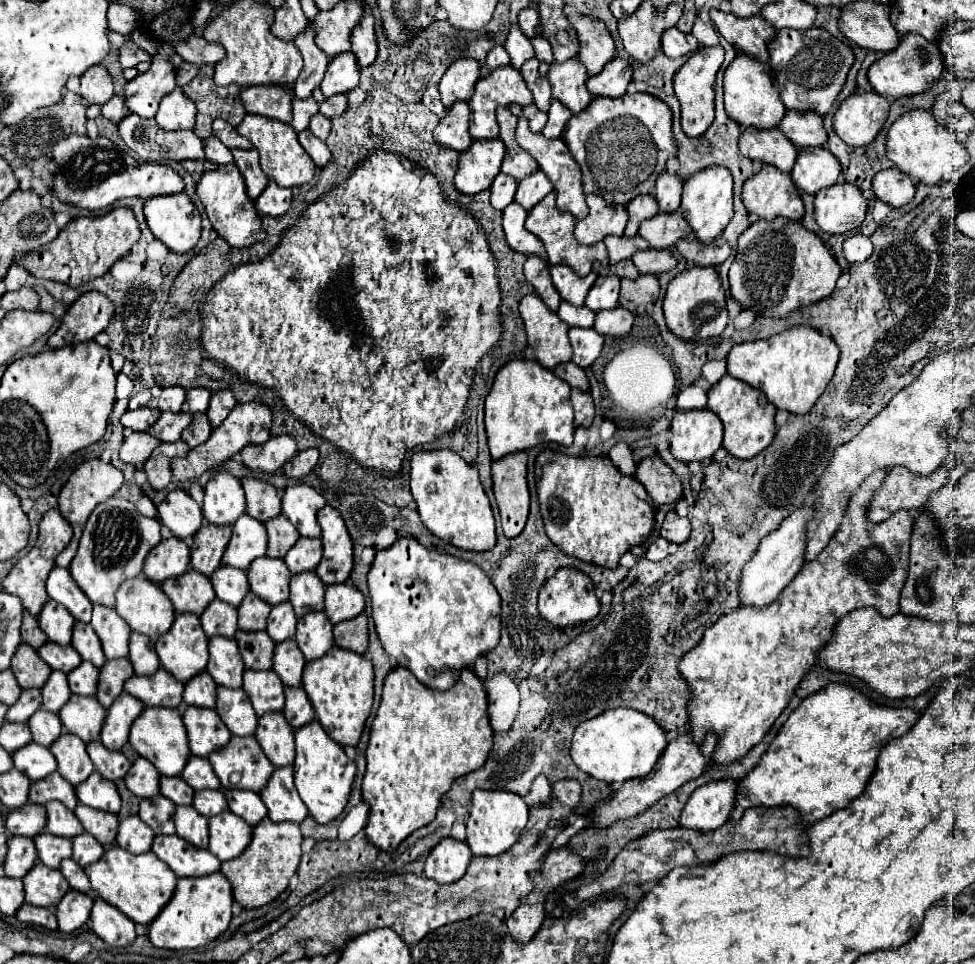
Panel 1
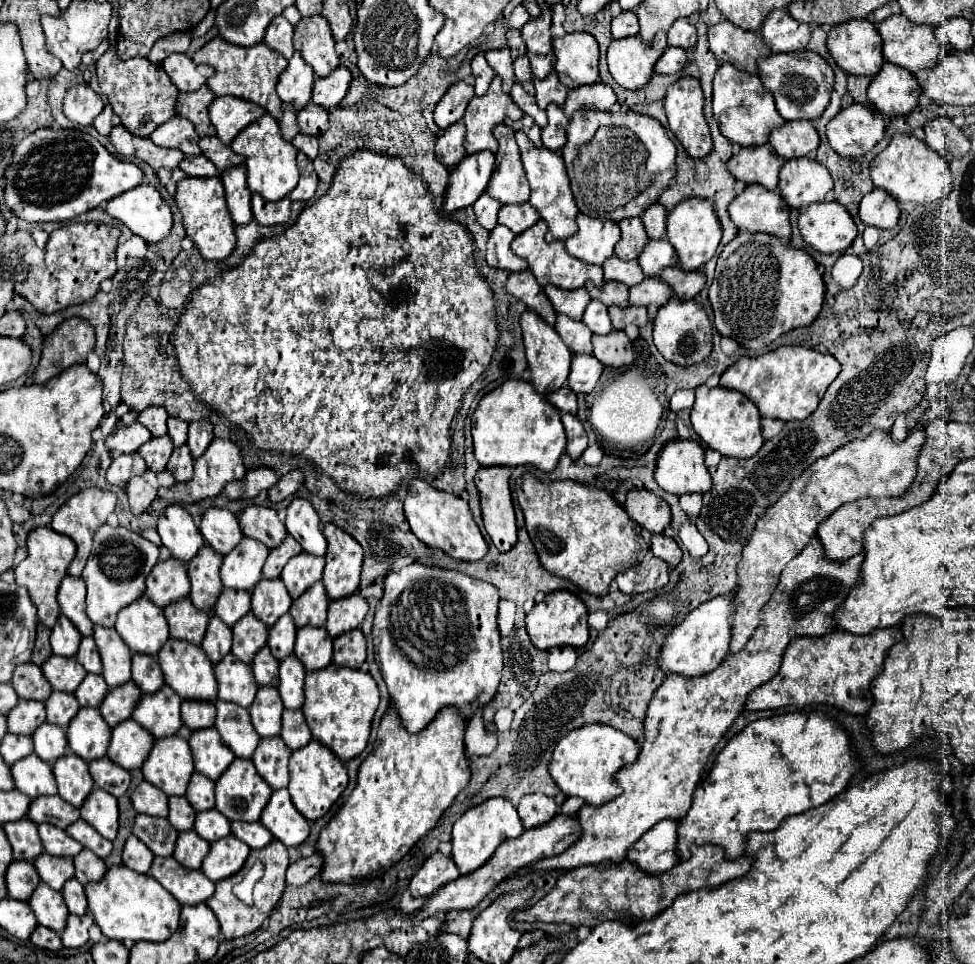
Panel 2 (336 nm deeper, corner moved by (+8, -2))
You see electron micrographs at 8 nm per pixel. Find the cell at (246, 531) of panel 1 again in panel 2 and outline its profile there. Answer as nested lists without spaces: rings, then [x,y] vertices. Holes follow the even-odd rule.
[[[243,537],[241,543],[223,559],[221,581],[227,589],[251,591],[261,581],[261,569],[269,555],[269,549],[255,541]]]

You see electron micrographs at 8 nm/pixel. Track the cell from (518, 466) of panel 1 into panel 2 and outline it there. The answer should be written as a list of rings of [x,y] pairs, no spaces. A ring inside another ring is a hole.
[[[481,467],[475,475],[483,511],[483,525],[499,551],[509,551],[517,543],[509,475],[511,469],[507,467]]]

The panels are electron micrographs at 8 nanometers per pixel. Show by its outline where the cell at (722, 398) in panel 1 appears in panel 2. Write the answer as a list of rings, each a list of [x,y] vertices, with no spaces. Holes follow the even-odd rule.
[[[701,385],[699,389],[695,389],[691,425],[693,425],[693,431],[701,437],[701,441],[709,449],[715,449],[725,457],[737,457],[737,459],[753,457],[763,445],[759,421],[761,421],[759,411],[743,393],[725,389],[725,387],[707,387],[707,385]]]

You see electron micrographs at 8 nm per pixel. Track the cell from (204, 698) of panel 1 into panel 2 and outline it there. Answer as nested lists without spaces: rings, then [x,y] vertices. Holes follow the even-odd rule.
[[[183,701],[181,717],[191,731],[209,729],[215,723],[215,705],[207,701]]]

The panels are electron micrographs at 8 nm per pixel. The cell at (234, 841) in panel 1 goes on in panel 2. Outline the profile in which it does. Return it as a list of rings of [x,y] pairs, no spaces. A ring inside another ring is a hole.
[[[231,835],[223,837],[223,839],[211,843],[211,851],[205,857],[201,871],[213,883],[223,881],[223,879],[235,875],[243,867],[249,851],[251,849],[247,845],[243,845],[243,841],[239,841],[237,837],[231,837]]]

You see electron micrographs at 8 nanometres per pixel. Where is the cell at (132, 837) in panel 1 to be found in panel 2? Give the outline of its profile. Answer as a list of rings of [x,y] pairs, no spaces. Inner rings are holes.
[[[129,835],[127,843],[125,843],[125,849],[123,849],[123,863],[129,869],[147,875],[153,859],[155,859],[155,855],[147,849],[147,845],[143,845],[135,835]]]

